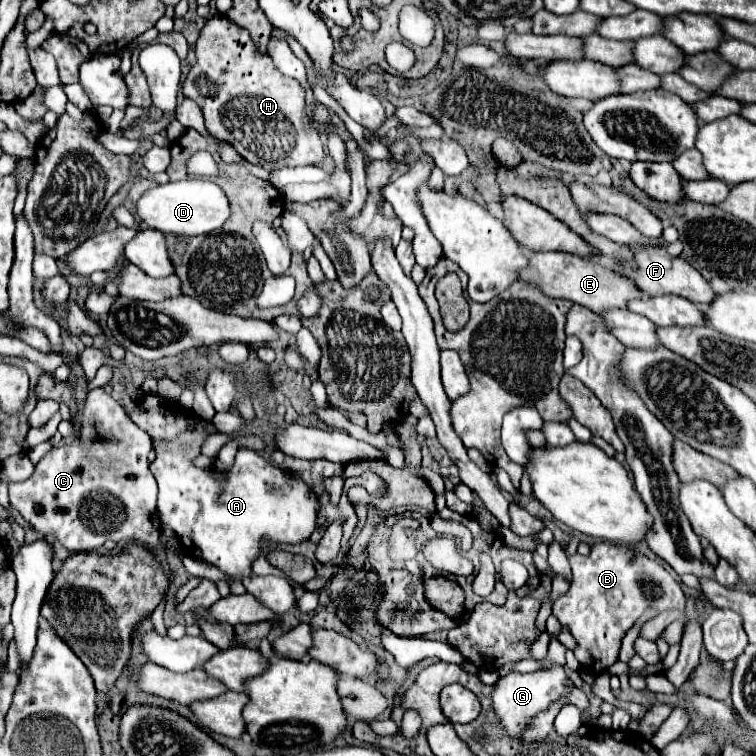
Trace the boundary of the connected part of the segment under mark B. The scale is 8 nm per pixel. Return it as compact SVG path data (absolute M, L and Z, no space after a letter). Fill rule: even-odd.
M600 541L592 547L588 557L574 555L570 559L570 567L574 575L572 585L554 601L552 615L560 621L560 625L570 627L570 633L576 639L574 655L582 669L592 675L606 673L608 667L618 661L622 637L646 609L662 613L670 609L684 611L686 607L680 583L674 581L674 577L658 561L648 559L632 547Z

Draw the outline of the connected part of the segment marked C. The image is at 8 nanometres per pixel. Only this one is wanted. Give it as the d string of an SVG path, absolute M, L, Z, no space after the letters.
M92 389L88 393L88 399L84 403L84 407L78 411L76 415L76 421L74 421L74 435L66 441L66 445L62 447L56 447L56 449L50 449L36 465L36 471L30 479L26 481L20 481L20 483L10 483L8 485L8 497L10 497L10 505L20 511L20 515L32 525L32 529L36 533L40 533L46 541L60 541L64 549L68 549L70 553L86 553L88 549L98 549L104 545L104 541L116 541L116 543L128 543L128 541L134 541L134 543L140 543L144 547L150 547L154 551L162 549L162 543L160 543L160 519L156 517L156 479L152 477L150 469L148 469L148 453L152 451L152 441L148 437L146 431L142 431L136 423L130 421L130 417L126 415L124 407L114 401L104 389Z

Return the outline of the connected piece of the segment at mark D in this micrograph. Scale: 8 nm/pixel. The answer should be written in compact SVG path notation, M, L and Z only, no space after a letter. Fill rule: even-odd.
M186 179L176 183L166 183L152 187L136 201L136 213L146 227L158 229L162 233L174 233L178 237L204 235L220 229L230 217L230 207L224 191L206 179Z

